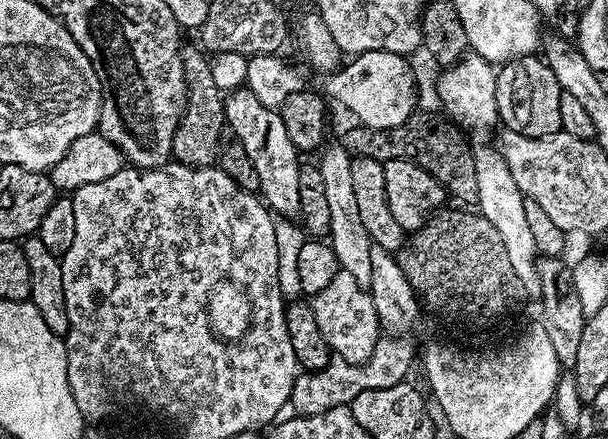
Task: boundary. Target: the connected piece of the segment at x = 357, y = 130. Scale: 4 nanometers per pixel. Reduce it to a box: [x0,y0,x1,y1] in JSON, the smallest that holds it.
[343,113,477,205]

